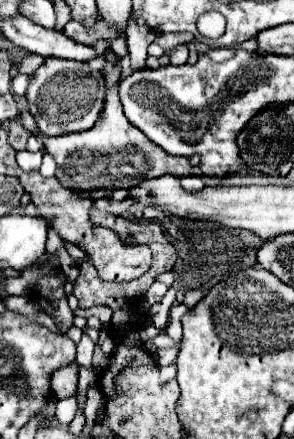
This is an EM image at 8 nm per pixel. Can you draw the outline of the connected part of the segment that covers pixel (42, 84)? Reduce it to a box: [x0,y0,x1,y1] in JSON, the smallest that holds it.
[26,58,104,136]

